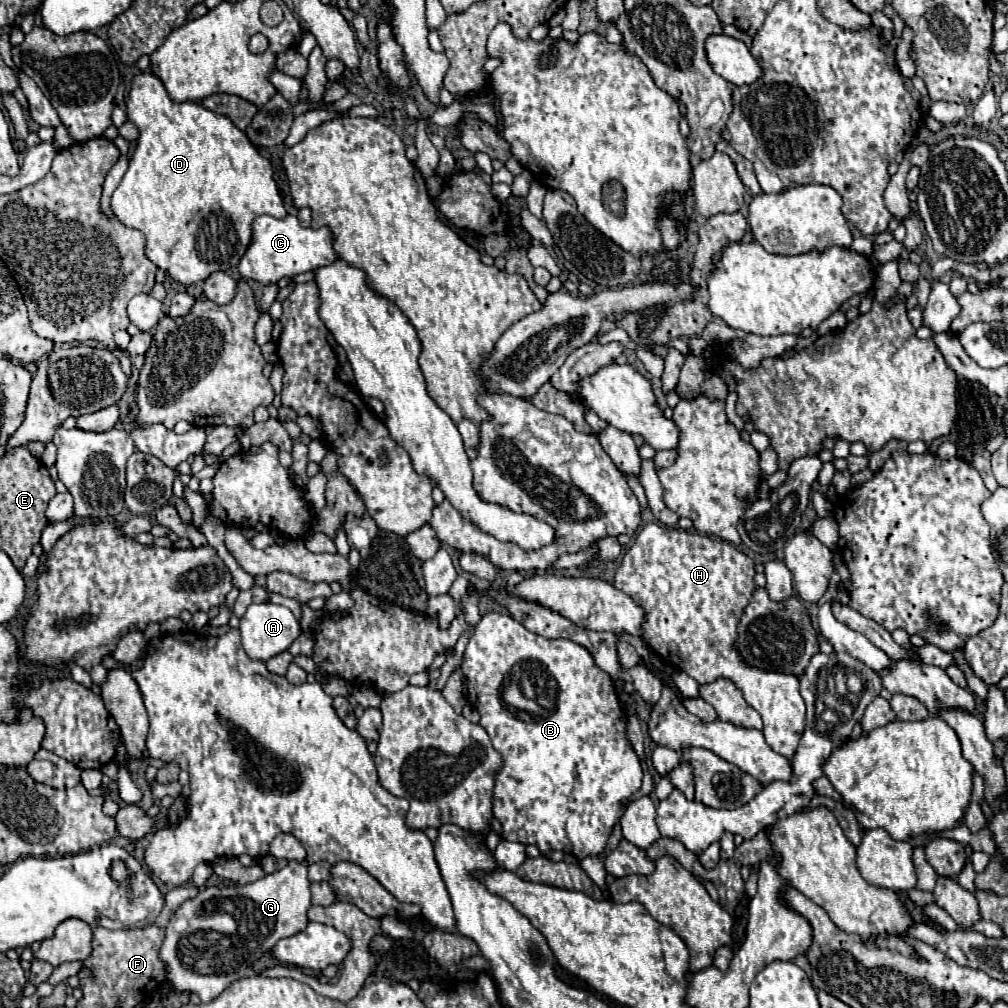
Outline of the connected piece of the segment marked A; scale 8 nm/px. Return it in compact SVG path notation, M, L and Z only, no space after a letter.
M252 603L244 617L240 619L240 633L242 633L242 647L250 659L268 661L270 657L286 651L296 637L300 635L300 621L294 617L294 613L284 605L274 603Z

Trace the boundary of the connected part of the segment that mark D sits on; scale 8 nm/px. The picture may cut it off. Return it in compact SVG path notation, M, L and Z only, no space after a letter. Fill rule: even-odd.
M138 71L134 75L126 103L126 117L138 129L138 139L128 161L128 171L112 195L114 215L126 227L144 233L146 257L156 267L168 271L174 281L192 285L204 281L214 271L224 271L240 279L238 263L250 245L254 219L260 215L272 215L278 219L286 217L270 161L260 155L246 133L226 119L226 115L218 115L192 101L174 103L162 81L152 71ZM200 223L202 251L198 245Z

